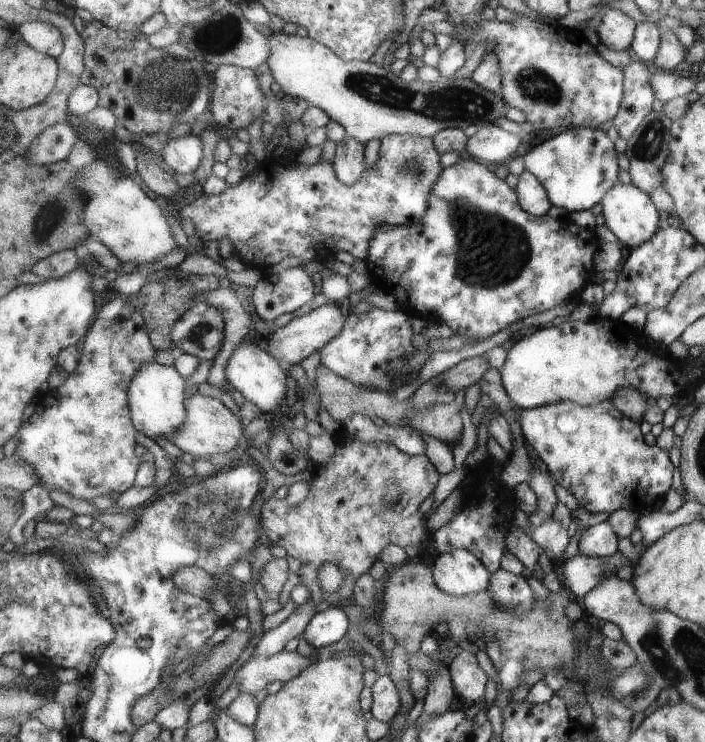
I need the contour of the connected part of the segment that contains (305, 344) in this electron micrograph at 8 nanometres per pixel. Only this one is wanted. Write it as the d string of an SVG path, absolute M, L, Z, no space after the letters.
M328 304L311 311L306 310L301 313L301 316L296 317L291 324L277 328L274 334L266 339L267 343L276 350L280 358L285 358L291 364L300 364L300 362L310 358L314 352L321 351L327 344L330 344L337 336L342 334L349 316L349 314L344 314L343 310L344 308Z

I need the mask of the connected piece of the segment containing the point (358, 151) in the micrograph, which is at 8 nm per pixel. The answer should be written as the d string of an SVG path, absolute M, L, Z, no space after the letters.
M345 137L337 145L334 160L338 176L348 186L360 183L366 170L366 145L356 139Z

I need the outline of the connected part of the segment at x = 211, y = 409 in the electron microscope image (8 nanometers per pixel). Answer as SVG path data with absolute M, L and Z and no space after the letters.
M198 392L187 401L189 420L185 428L170 441L174 442L183 452L189 452L200 458L230 454L238 446L244 448L246 427L240 414L234 414L220 398L207 397Z

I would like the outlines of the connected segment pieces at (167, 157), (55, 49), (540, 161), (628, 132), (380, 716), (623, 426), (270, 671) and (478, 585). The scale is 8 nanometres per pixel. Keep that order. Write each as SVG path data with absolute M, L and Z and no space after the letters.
M190 133L179 138L169 138L163 148L164 162L181 174L195 174L203 165L205 140L202 135Z
M30 21L18 29L24 41L36 50L59 59L65 52L65 35L54 23Z
M592 127L567 129L540 145L523 152L526 170L545 183L555 206L575 212L589 211L602 204L606 195L620 182L620 153L616 142L604 130Z
M642 60L632 62L625 70L625 101L621 113L614 119L614 126L628 142L653 111L657 98L653 87L656 70L654 64Z
M392 675L378 676L372 687L374 703L372 713L374 718L392 724L399 715L403 705L401 691Z
M562 401L558 404L524 409L522 412L522 430L526 439L536 448L543 462L558 484L567 488L592 513L614 514L618 510L635 510L640 515L644 510L655 510L658 502L665 500L672 490L675 474L670 452L658 445L650 446L644 440L644 432L639 422L626 416L613 401L587 407L574 401Z
M283 650L280 654L277 654L273 657L264 657L261 659L252 659L248 658L250 662L236 674L236 679L241 682L241 691L243 693L250 693L253 695L257 695L259 697L264 695L266 688L272 684L275 680L279 680L282 683L290 682L294 680L296 677L299 677L305 670L308 670L312 665L316 665L317 662L320 662L320 658L318 661L314 660L310 656L304 656L304 654L300 654L300 652L293 651L289 652L288 650Z
M466 549L439 555L433 568L438 586L455 597L488 591L494 573L477 554Z

